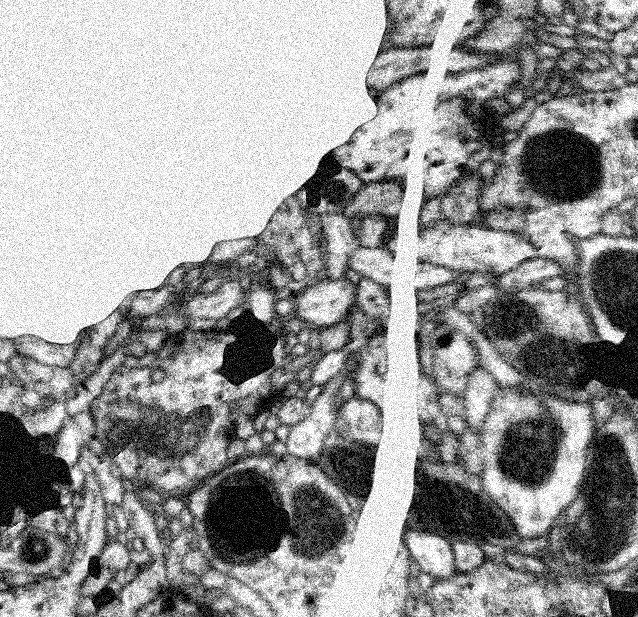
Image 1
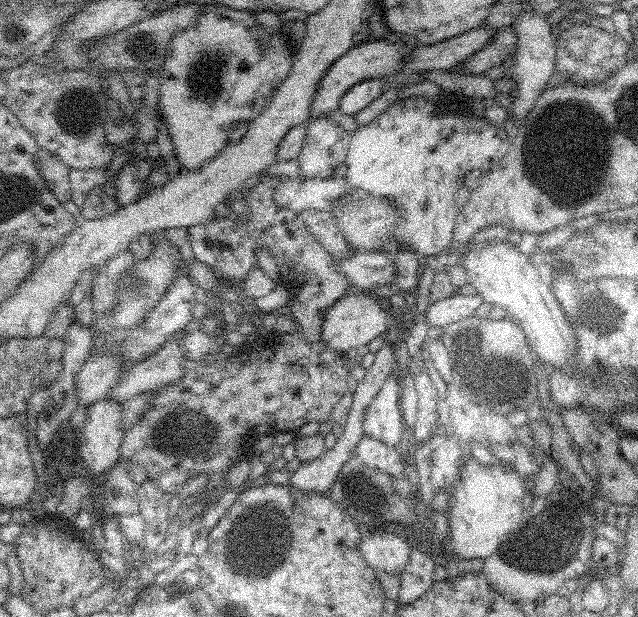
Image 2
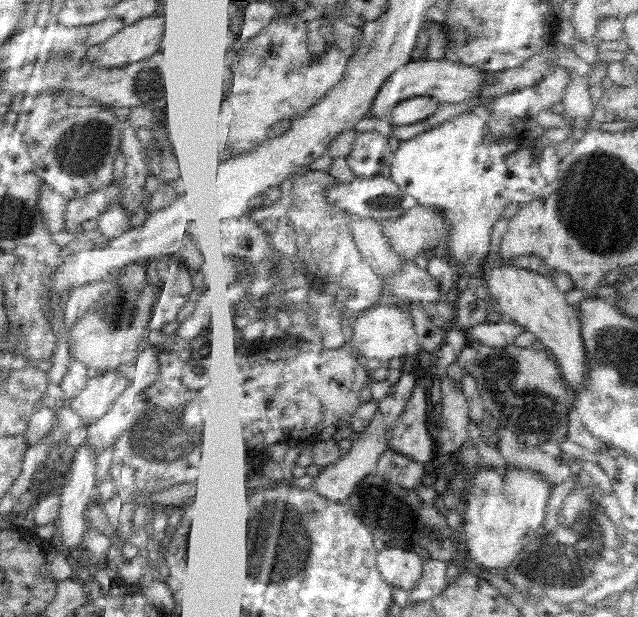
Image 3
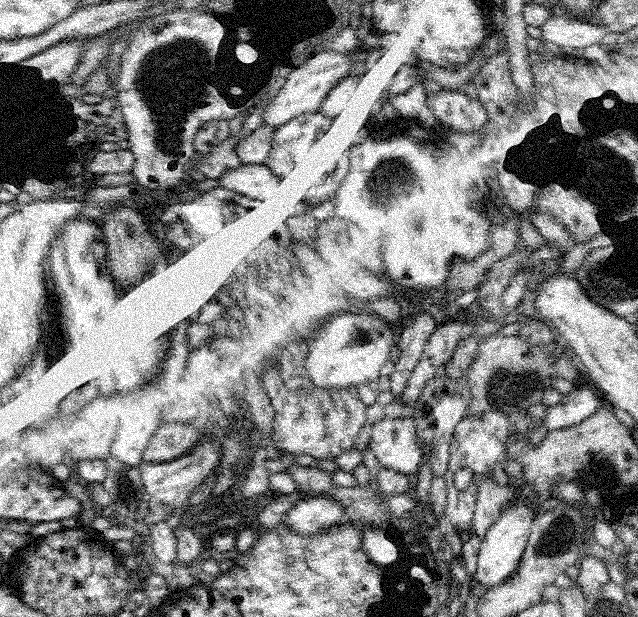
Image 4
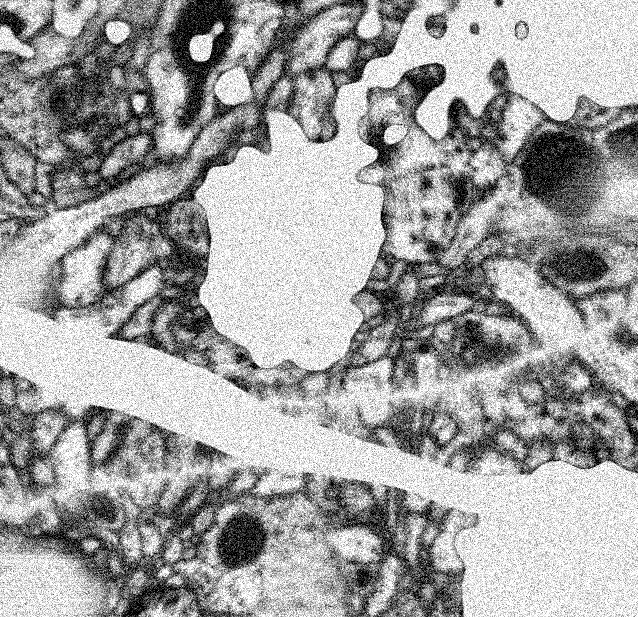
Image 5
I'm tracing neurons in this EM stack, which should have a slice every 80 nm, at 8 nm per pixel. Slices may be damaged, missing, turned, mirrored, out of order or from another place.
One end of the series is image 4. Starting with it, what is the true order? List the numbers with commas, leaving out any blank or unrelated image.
4, 5, 2, 3, 1

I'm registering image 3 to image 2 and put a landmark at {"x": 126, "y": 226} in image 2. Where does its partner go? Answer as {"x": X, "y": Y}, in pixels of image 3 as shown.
{"x": 115, "y": 256}

